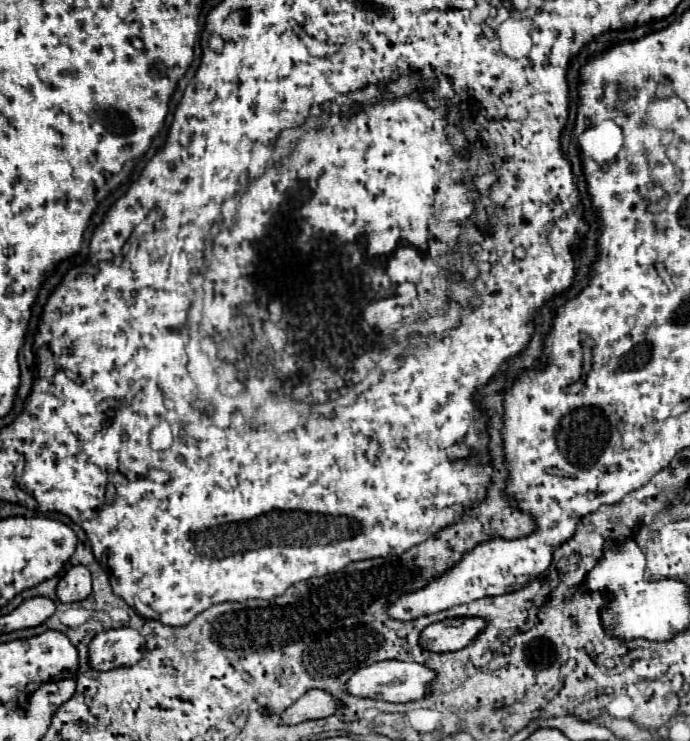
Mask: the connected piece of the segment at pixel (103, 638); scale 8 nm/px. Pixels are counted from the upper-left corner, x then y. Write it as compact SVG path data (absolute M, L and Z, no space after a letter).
M112 628L96 634L88 646L88 662L94 670L134 666L142 658L146 640L134 628Z

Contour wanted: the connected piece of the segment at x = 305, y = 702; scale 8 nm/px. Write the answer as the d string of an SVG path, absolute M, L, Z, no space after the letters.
M312 688L302 698L298 698L290 708L286 708L280 718L282 718L282 724L300 724L306 720L332 716L340 706L342 702L330 692Z

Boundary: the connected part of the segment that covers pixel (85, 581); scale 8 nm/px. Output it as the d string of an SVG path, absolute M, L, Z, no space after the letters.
M72 566L58 582L58 598L62 602L80 602L90 596L92 592L92 580L90 570L86 566Z

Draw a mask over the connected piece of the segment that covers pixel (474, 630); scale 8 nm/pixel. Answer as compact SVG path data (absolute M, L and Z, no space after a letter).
M446 618L420 632L420 646L430 652L456 652L468 646L484 626L482 618Z

